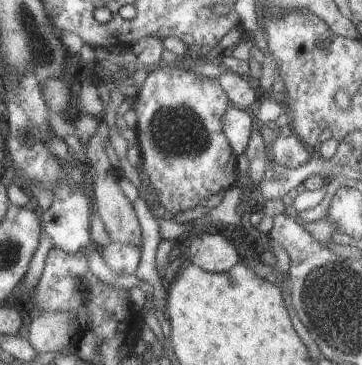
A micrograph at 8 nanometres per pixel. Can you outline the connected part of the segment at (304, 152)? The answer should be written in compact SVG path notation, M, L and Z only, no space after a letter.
M295 134L279 136L270 142L275 163L283 167L296 168L305 165L313 156L310 148Z

